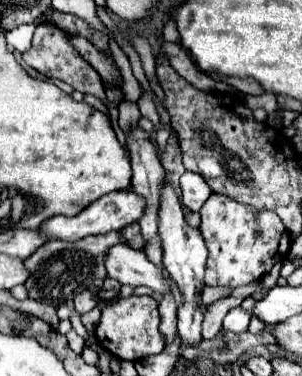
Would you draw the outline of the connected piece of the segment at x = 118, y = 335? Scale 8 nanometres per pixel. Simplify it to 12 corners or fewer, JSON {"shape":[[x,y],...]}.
{"shape":[[113,299],[95,335],[121,359],[163,351],[157,301]]}

